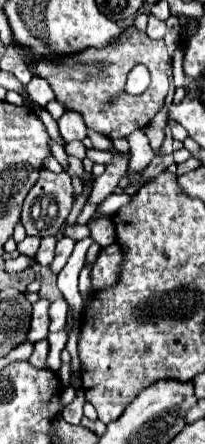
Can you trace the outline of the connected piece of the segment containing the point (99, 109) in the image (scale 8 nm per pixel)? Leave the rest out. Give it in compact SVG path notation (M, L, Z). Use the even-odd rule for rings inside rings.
M128 26L124 30L122 36L118 38L112 38L106 46L102 48L90 48L90 50L82 50L78 54L66 54L66 58L58 60L58 58L42 58L42 62L26 62L22 58L22 62L34 72L38 74L40 78L44 78L50 88L54 90L56 94L56 100L64 106L64 108L70 108L70 110L76 110L84 116L84 122L88 128L92 128L94 132L98 134L104 134L106 138L110 140L118 140L118 138L128 138L134 130L138 128L144 128L162 108L164 104L164 98L168 94L168 76L164 74L166 70L166 62L168 62L168 50L166 50L166 42L164 40L152 40L146 32L140 32L136 30L134 26ZM134 64L144 64L148 66L150 70L150 76L152 76L152 82L150 86L146 88L144 94L140 96L132 96L124 90L124 84L126 84L126 76L130 72L130 68Z

